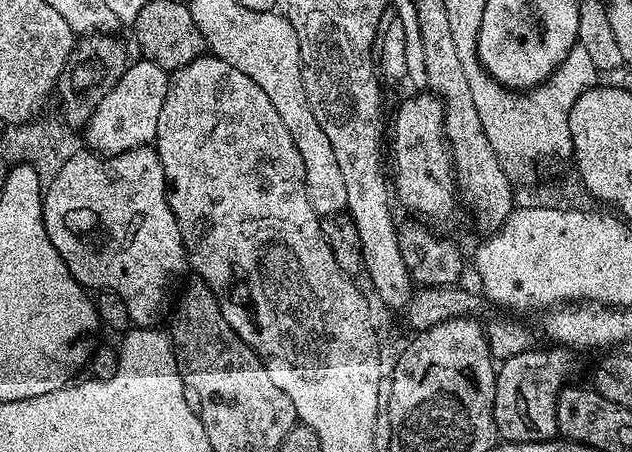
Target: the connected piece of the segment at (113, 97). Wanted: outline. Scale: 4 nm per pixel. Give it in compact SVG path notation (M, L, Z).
M146 60L132 61L121 80L97 104L85 125L85 142L94 153L104 156L135 150L139 146L151 146L157 136L157 119L161 117L161 104L167 95L168 71Z

